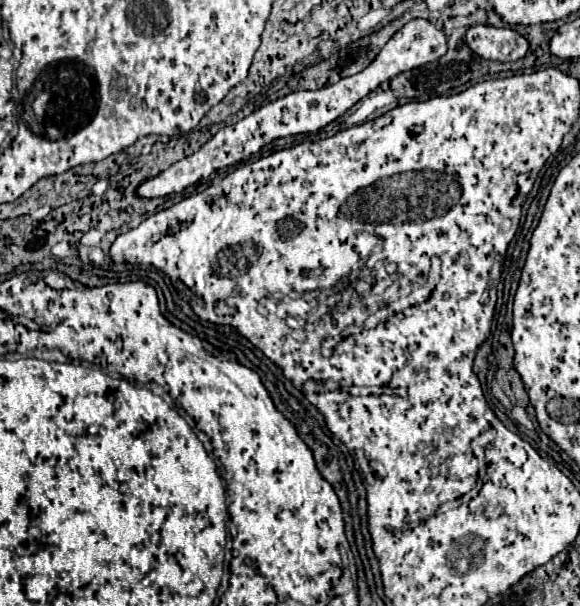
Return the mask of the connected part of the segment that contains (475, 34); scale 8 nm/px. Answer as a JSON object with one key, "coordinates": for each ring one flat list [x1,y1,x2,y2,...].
{"coordinates":[[472,26,468,28,464,42,474,54,484,60,516,62,524,58,528,50,526,38,516,34,510,28,492,28,492,26]]}

